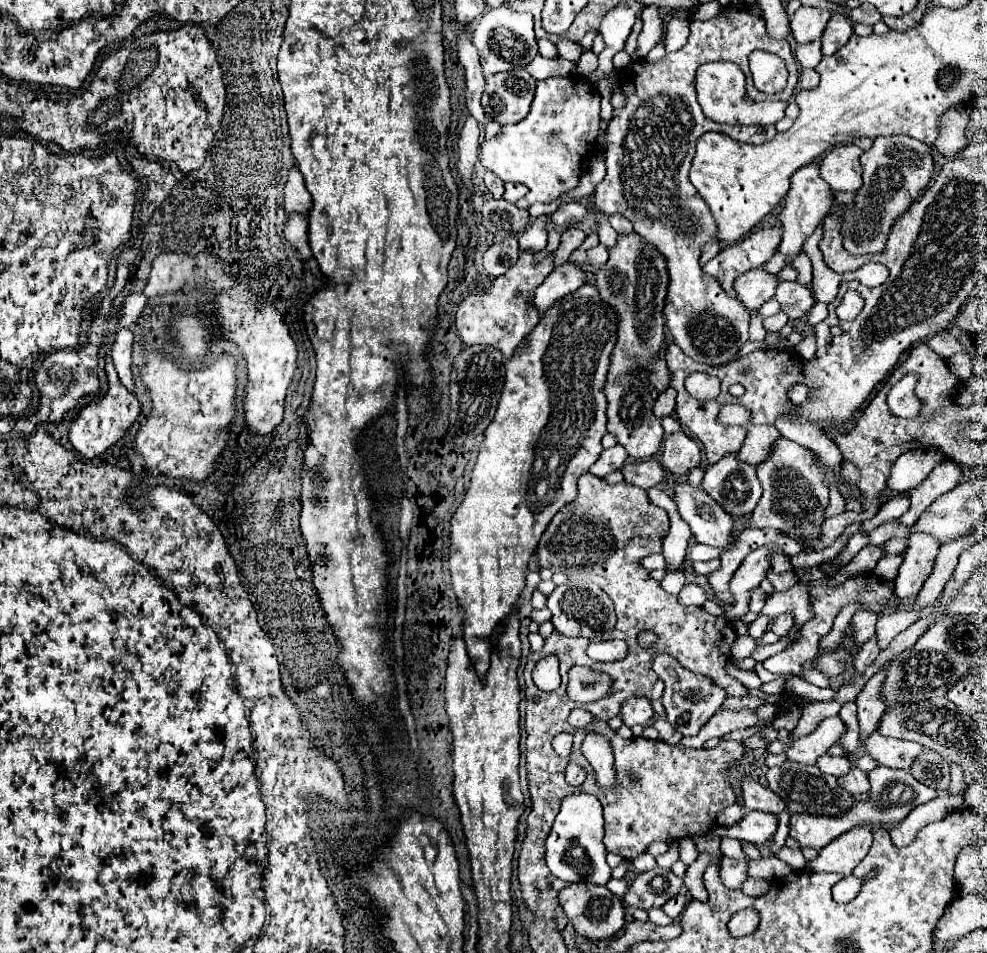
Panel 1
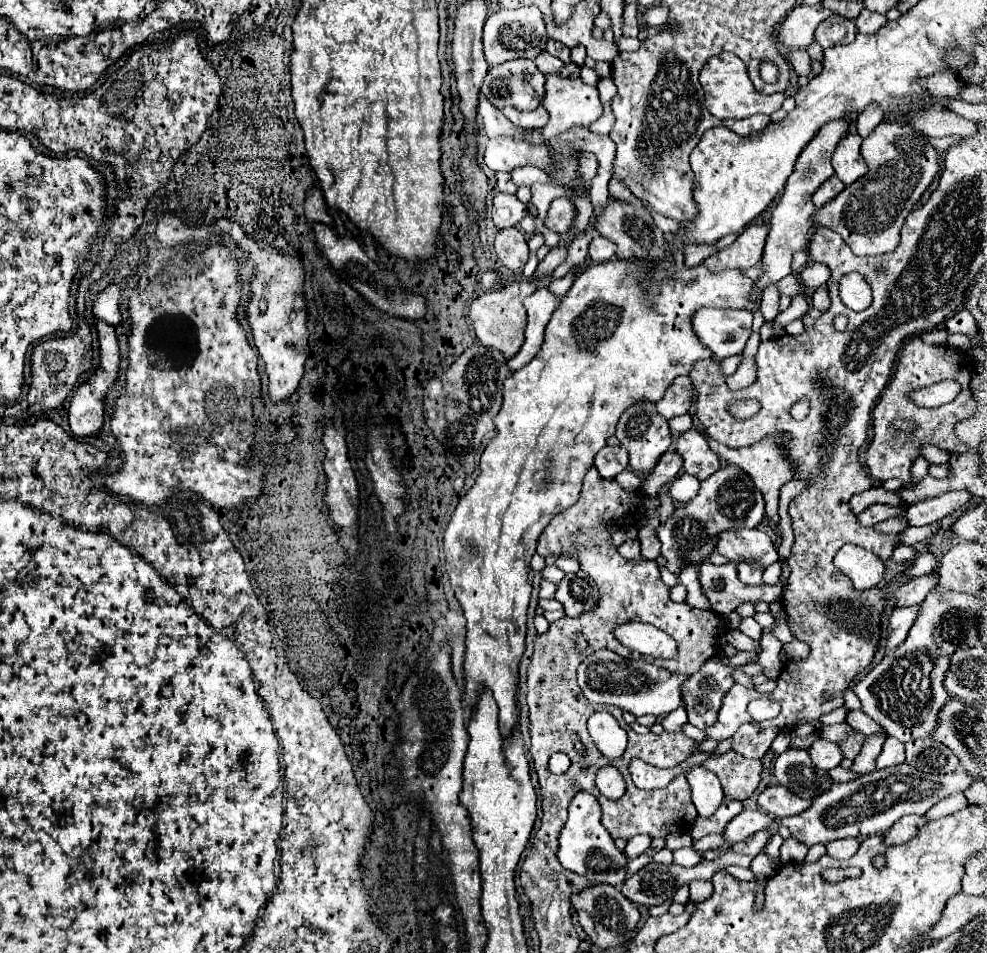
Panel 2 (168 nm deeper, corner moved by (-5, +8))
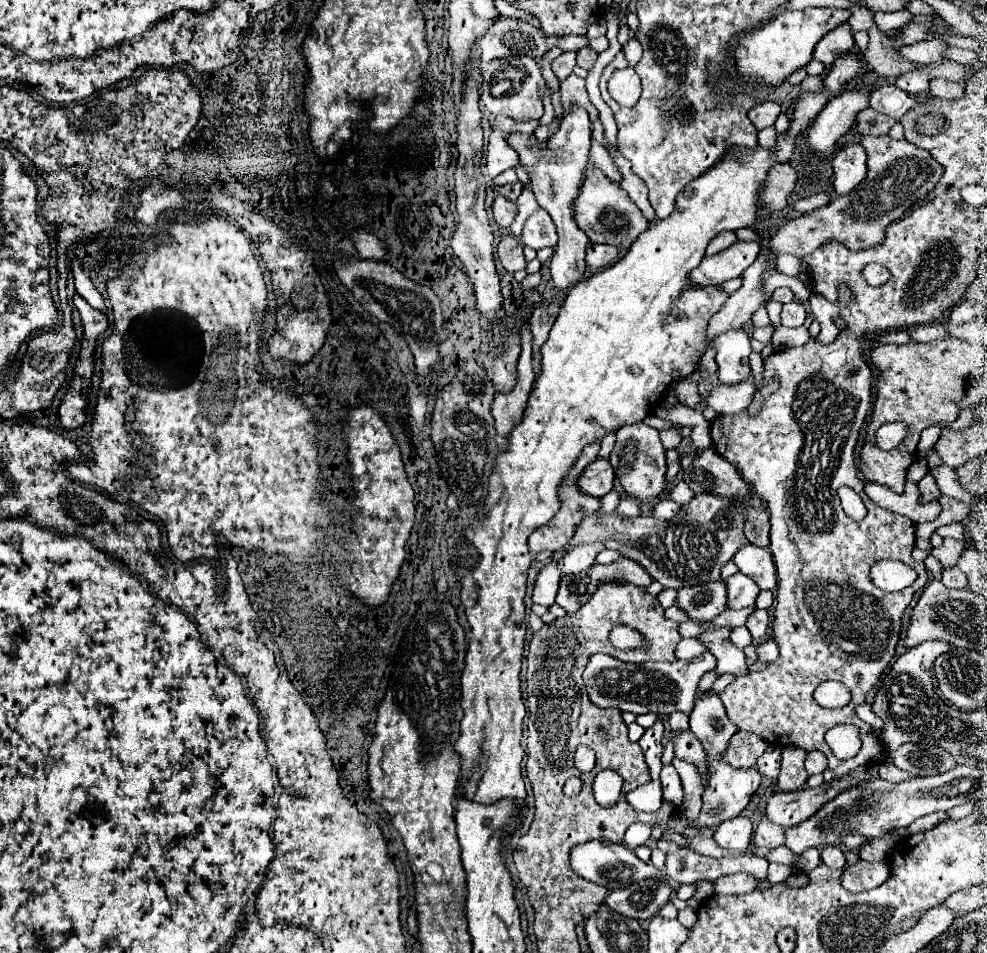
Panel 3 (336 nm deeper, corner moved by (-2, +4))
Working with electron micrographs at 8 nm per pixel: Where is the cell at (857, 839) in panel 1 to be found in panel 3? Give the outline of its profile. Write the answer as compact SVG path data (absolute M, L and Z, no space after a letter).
M831 844L831 846L825 846L821 850L821 860L829 866L829 868L843 868L845 866L845 856L841 852L839 846Z

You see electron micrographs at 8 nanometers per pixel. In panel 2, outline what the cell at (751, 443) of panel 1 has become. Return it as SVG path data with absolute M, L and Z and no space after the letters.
M764 440L762 444L752 444L752 446L746 446L746 448L740 448L740 450L732 450L720 442L714 442L710 444L710 448L726 462L742 468L754 482L754 486L762 492L764 500L766 500L766 514L772 516L774 522L778 522L778 494L780 494L780 486L786 484L788 480L794 478L794 472L790 472L790 464L786 464L786 460L782 460L782 456L778 456L778 444L774 444L774 440Z

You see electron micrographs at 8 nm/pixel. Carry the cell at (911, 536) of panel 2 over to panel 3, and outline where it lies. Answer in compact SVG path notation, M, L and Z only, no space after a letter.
M949 524L949 526L941 526L941 528L937 528L937 534L939 534L941 538L963 540L963 538L965 538L965 528L963 528L963 524Z

